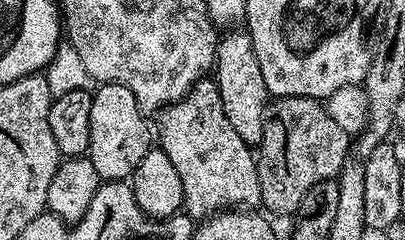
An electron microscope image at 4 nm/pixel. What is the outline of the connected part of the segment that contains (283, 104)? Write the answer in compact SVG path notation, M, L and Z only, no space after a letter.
M307 97L274 98L265 111L263 137L255 151L261 207L292 216L311 185L336 180L341 174L350 146L351 136L329 116L324 102Z

